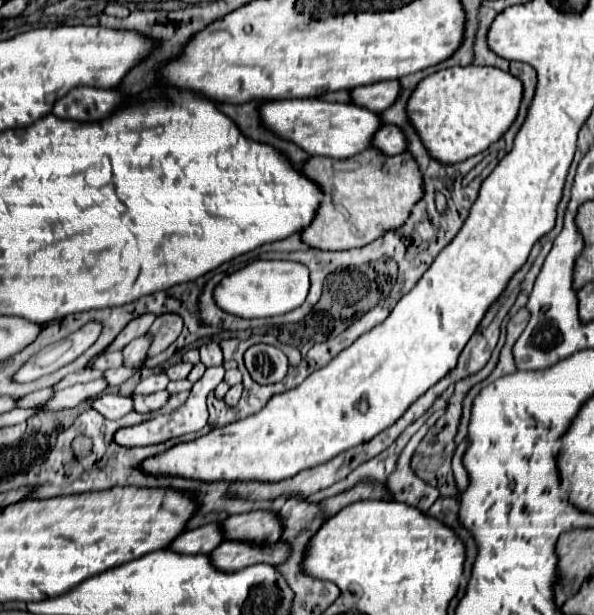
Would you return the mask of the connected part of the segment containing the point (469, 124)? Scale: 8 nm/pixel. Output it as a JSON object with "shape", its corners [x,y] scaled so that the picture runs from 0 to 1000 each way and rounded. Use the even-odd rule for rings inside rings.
{"shape":[[[758,109],[710,128],[687,164],[687,190],[741,265],[774,265],[818,246],[865,200],[882,158],[879,132],[835,109]]]}

